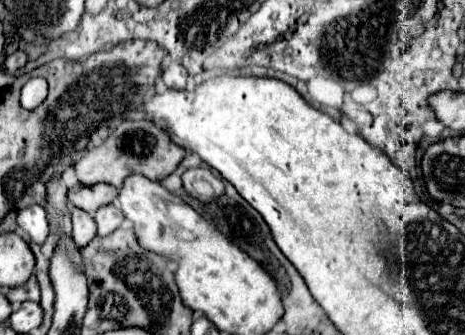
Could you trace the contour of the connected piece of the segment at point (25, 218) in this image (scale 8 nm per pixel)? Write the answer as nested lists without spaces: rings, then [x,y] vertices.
[[[31,205],[31,207],[21,209],[17,215],[17,225],[31,237],[31,241],[35,241],[39,245],[43,245],[43,241],[49,235],[45,209],[41,205]]]

